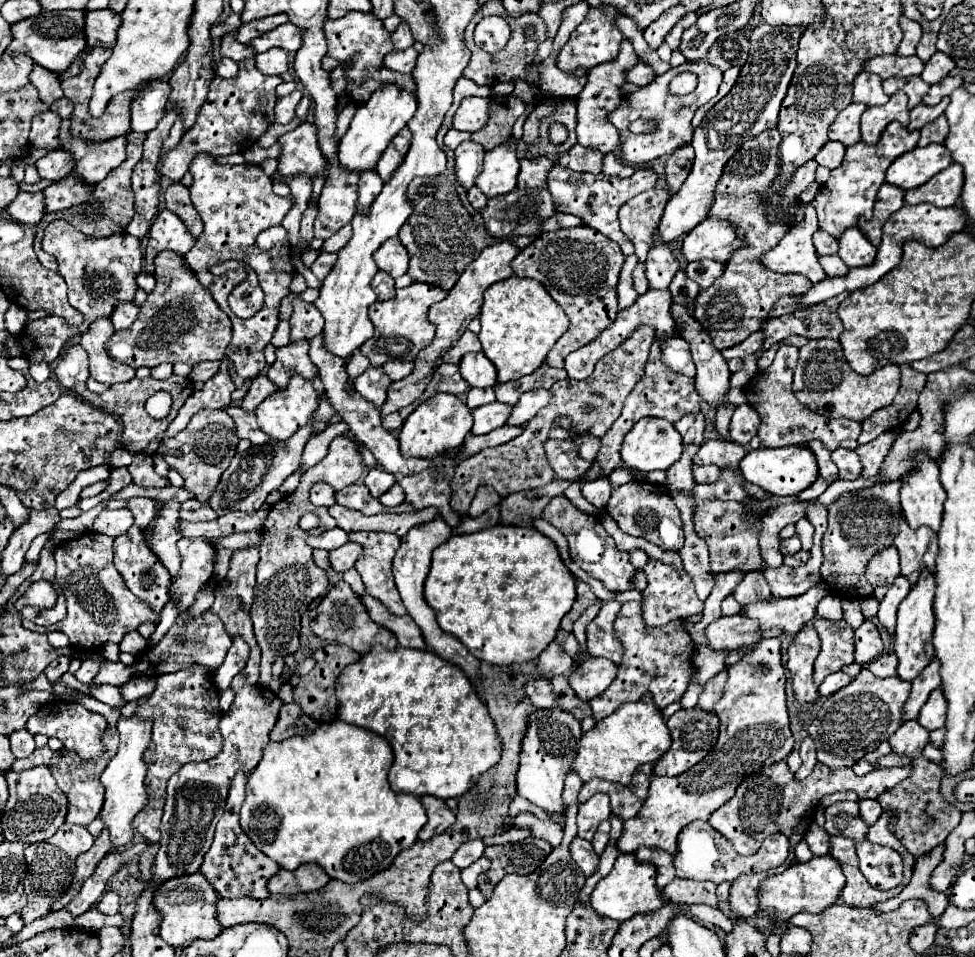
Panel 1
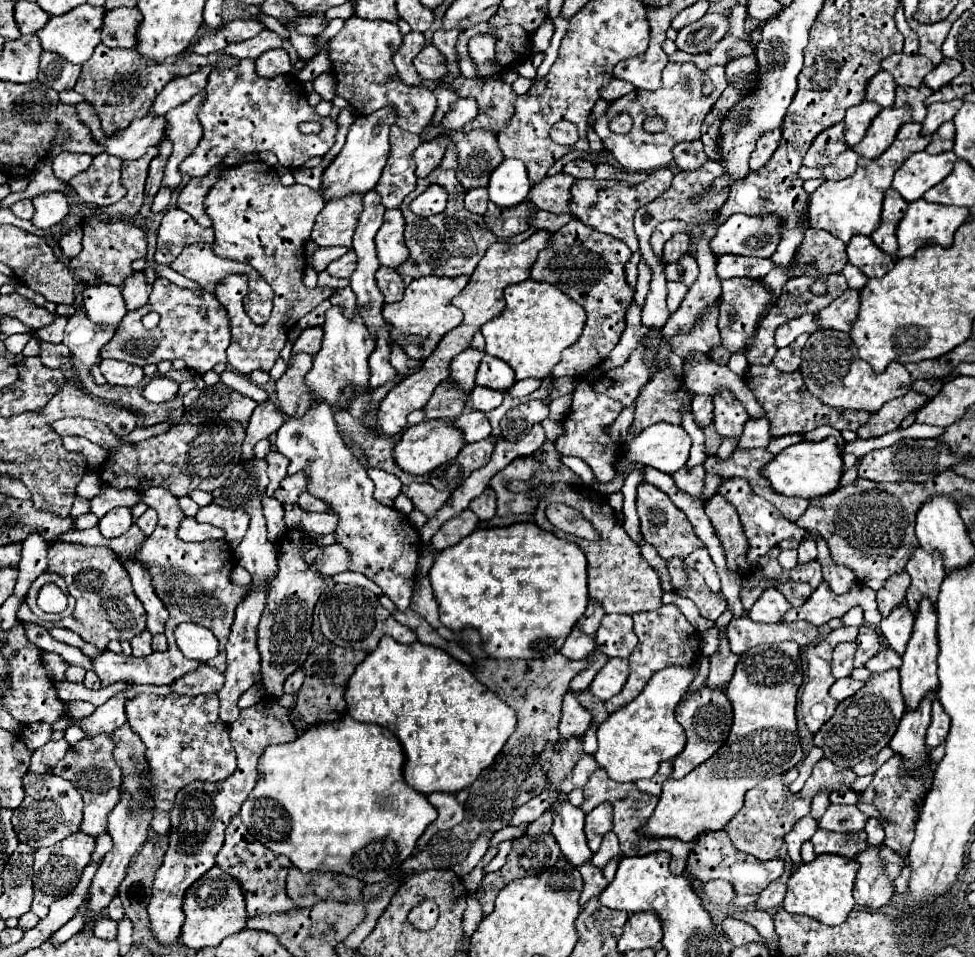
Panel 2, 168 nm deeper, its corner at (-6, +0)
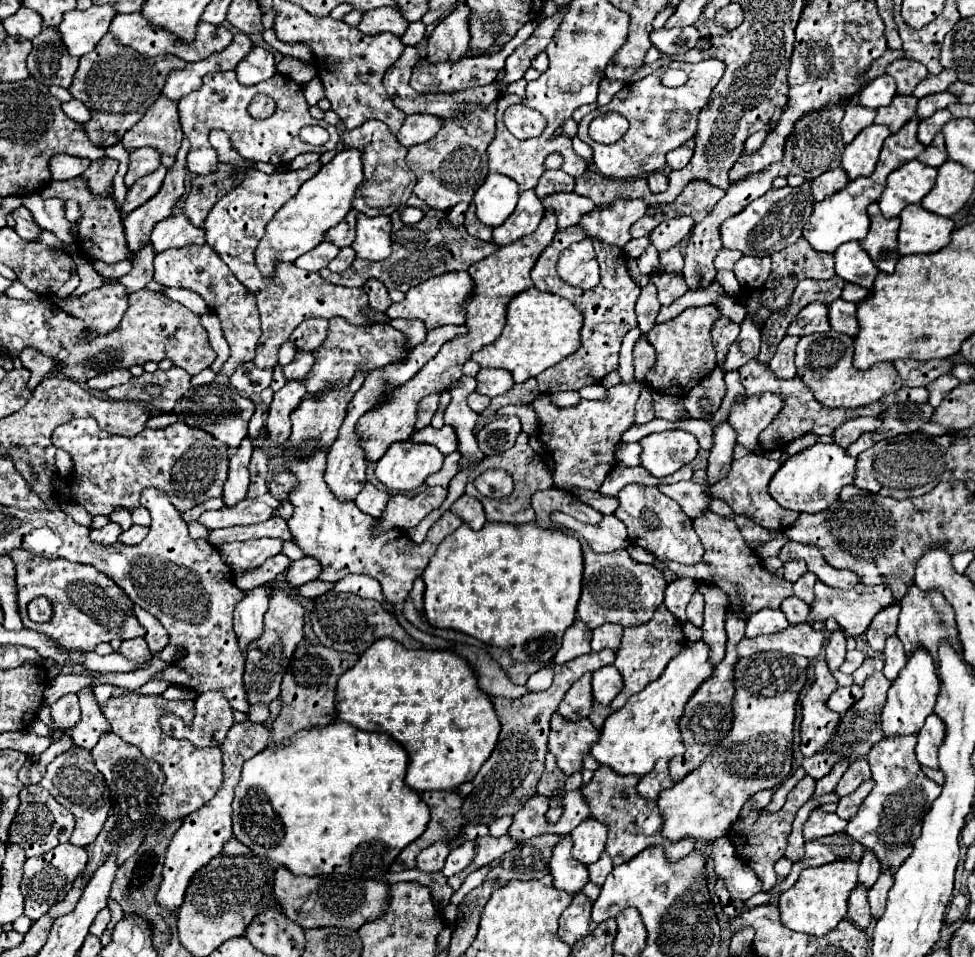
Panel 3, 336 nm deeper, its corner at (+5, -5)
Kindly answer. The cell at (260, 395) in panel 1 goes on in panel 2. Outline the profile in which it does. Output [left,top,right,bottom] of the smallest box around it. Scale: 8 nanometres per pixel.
[243,398,285,460]

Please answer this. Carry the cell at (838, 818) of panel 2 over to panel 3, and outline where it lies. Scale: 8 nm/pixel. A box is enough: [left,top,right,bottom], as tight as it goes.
[804,809,848,841]

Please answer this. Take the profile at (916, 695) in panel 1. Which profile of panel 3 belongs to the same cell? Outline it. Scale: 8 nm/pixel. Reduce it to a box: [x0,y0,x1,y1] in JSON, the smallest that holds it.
[846,735,942,875]

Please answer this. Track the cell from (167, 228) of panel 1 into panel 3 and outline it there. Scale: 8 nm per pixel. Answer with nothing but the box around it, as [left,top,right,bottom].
[152,213,206,253]

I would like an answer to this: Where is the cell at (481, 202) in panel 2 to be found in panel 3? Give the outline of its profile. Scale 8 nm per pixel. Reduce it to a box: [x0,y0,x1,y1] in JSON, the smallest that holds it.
[448,203,468,227]

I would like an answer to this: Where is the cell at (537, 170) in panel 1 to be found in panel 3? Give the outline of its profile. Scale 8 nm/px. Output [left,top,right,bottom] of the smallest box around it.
[542,193,594,229]

